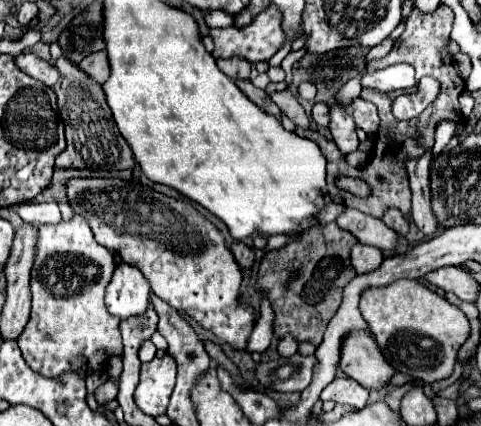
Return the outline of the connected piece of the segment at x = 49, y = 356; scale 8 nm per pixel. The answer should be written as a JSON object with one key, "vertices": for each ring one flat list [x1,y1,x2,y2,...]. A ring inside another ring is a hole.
{"vertices":[[75,213,69,221,65,221,65,223,61,221,61,223,57,223,57,225,37,225,37,229,39,229,39,237,37,237,35,261,33,261,33,269,31,269,31,293,33,293,31,321,29,321,29,325,25,327,25,333,21,333,21,337,17,339,17,343,19,343,19,349,21,349,21,353,23,353,25,363,27,363,33,371,37,371,37,373,41,373,41,375,45,375,45,377,59,377,59,375,63,375,63,373,77,373,81,379,85,379,85,375,89,375,89,373,95,371,95,369,107,369,111,357,123,359,123,341,121,341,121,331,119,331,121,319,119,319,119,317,113,317,113,315,107,311,107,307,105,307,105,287,109,285,111,273,113,273,113,267,109,267,109,263,115,263,115,259,113,259,113,253,111,253,107,247,103,247,103,245,99,245,99,243,95,241,89,223,85,221,85,217,81,217,81,215,77,215,77,213]]}

